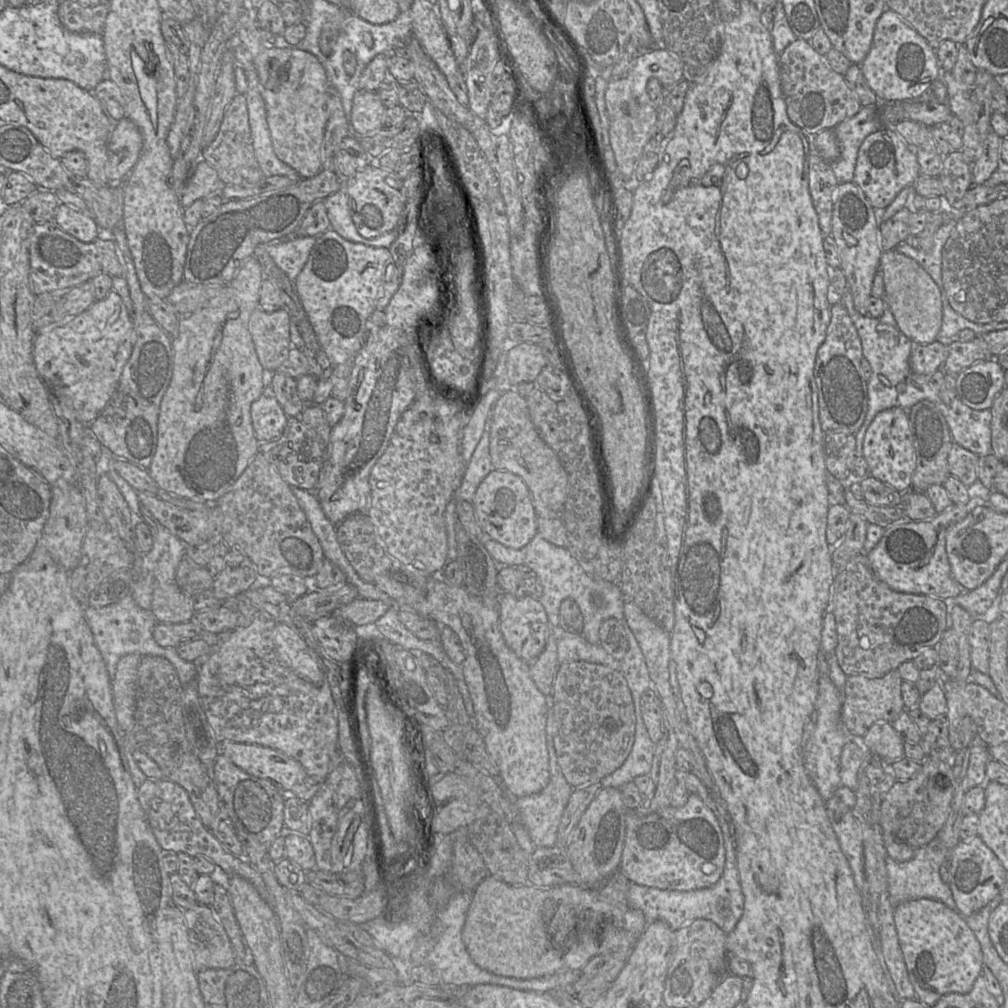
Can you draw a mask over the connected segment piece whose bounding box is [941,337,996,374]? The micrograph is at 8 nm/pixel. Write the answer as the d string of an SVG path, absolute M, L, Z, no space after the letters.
M981 337L968 342L952 341L947 347L948 357L941 369L945 374L958 374L977 362L995 359L994 357L996 357L990 353L986 342Z

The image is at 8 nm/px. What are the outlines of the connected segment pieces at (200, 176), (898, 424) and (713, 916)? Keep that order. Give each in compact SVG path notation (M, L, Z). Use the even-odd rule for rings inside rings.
M200 159L185 189L179 195L183 208L190 206L198 199L219 195L223 185L225 184L219 178L217 171L204 159Z
M892 407L879 412L874 417L865 433L862 456L873 477L901 493L912 487L912 476L916 468L916 453L905 409Z
M718 811L715 815L722 830L725 846L725 866L720 879L711 887L689 891L663 890L630 883L627 892L628 905L642 911L649 923L662 920L676 930L696 919L707 919L714 922L726 934L736 927L743 914L744 895L737 867L734 829L730 819L725 819Z

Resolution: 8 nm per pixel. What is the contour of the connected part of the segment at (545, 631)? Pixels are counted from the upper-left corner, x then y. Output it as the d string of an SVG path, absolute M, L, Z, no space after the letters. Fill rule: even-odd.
M502 593L498 602L498 613L500 630L507 646L525 662L533 662L543 651L552 628L539 599L530 595L516 598Z

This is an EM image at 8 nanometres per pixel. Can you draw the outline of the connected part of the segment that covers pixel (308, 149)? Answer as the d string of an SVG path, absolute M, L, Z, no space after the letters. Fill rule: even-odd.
M255 12L239 15L236 34L253 57L274 152L295 169L300 178L314 177L323 170L322 146L334 102L330 92L334 85L323 64L313 54L298 46L264 46L256 29L257 22Z

